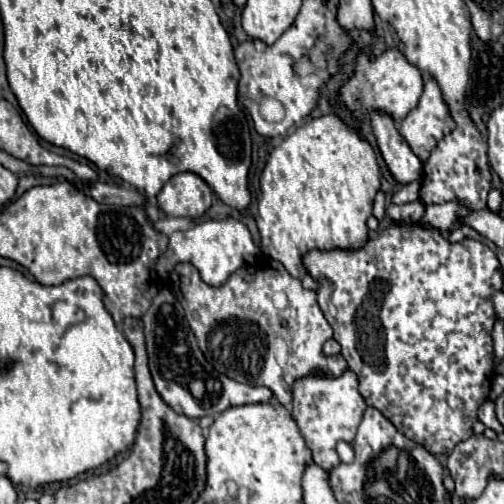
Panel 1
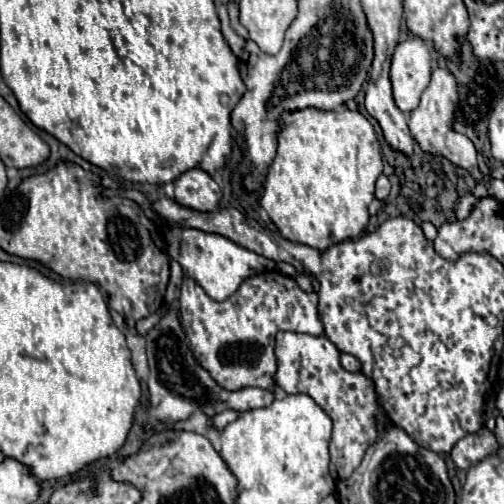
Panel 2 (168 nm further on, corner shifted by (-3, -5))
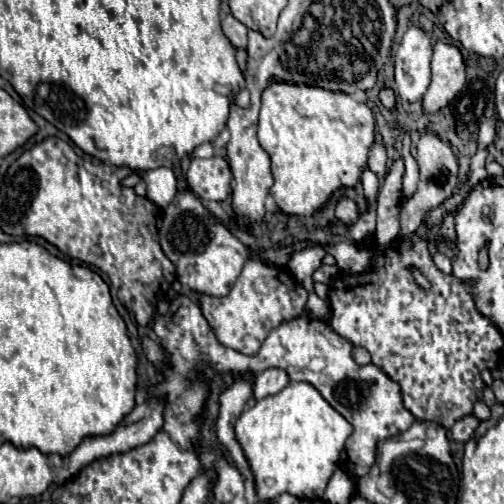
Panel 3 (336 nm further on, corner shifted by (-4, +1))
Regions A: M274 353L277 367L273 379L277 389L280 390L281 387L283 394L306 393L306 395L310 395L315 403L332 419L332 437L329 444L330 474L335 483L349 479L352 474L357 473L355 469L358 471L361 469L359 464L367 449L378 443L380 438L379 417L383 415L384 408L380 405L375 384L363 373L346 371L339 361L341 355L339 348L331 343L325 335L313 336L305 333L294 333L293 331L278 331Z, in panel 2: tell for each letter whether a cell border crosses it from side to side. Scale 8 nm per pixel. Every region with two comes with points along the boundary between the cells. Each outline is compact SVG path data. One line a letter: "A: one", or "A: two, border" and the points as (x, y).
A: one

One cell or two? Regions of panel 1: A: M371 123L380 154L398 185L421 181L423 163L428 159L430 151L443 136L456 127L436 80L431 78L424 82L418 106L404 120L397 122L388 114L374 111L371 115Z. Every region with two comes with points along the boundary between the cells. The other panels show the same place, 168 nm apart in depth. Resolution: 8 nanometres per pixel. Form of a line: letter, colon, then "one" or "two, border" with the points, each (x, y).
A: two, border (398, 122), (396, 129), (399, 135), (406, 142), (409, 149), (423, 162)

